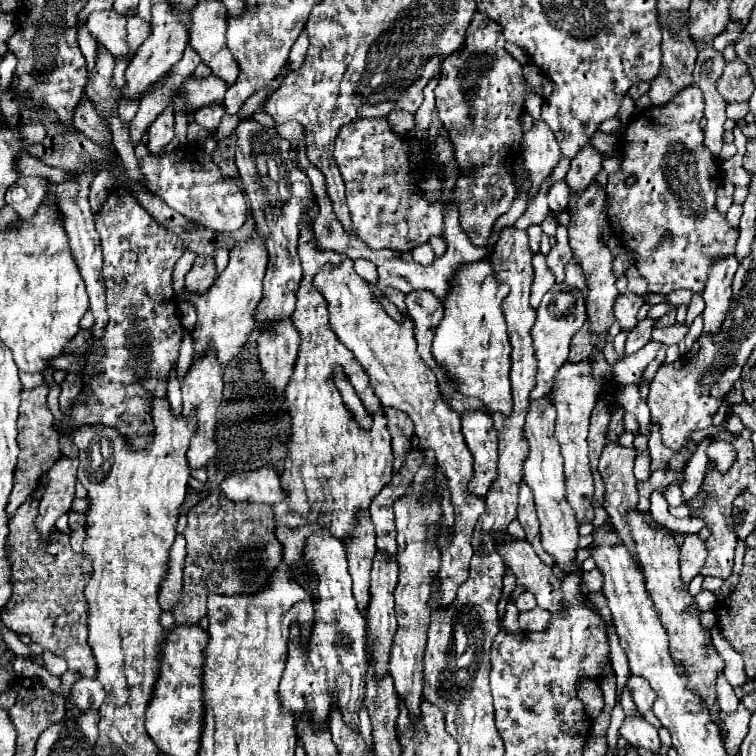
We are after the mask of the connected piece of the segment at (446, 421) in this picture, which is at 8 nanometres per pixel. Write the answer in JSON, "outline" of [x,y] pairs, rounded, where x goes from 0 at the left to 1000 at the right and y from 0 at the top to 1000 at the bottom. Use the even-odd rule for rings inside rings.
{"outline":[[[455,339],[450,352],[431,349],[415,368],[418,381],[434,399],[437,410],[437,434],[447,444],[447,450],[471,471],[479,481],[484,495],[489,497],[489,508],[508,537],[526,540],[548,558],[548,574],[553,577],[556,593],[574,595],[579,624],[593,632],[593,648],[598,656],[598,672],[603,680],[601,706],[585,706],[579,712],[585,730],[585,749],[579,763],[583,770],[581,800],[595,802],[603,792],[608,772],[619,767],[622,743],[619,738],[627,733],[622,714],[630,698],[635,680],[640,680],[638,659],[630,659],[619,648],[619,638],[624,635],[627,616],[624,601],[614,585],[608,569],[608,548],[603,548],[595,534],[587,529],[585,519],[579,516],[579,503],[574,492],[561,481],[561,476],[550,466],[550,447],[548,447],[548,426],[534,421],[534,429],[521,426],[489,389],[489,376],[481,373],[466,354],[466,344]]]}

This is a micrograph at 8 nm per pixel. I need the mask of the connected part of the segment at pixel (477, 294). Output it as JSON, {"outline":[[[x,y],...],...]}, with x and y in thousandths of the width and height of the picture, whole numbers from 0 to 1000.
{"outline":[[[646,341],[606,352],[603,365],[595,373],[595,386],[593,392],[585,397],[587,405],[587,421],[582,426],[582,431],[577,434],[574,442],[574,455],[571,455],[571,468],[577,474],[577,479],[582,484],[590,487],[590,492],[598,497],[598,503],[603,505],[603,516],[611,519],[614,524],[627,524],[635,526],[643,540],[648,545],[664,545],[667,550],[675,548],[677,542],[677,511],[675,511],[675,450],[672,450],[672,439],[669,439],[669,426],[667,426],[667,415],[664,415],[664,397],[672,389],[672,378],[667,378],[664,373],[656,373],[656,368],[651,365],[651,352],[646,347]]]}

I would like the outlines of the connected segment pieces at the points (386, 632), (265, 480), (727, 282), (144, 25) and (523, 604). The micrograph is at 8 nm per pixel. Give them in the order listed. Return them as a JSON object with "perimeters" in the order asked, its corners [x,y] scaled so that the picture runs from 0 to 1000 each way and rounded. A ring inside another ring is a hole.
{"perimeters":[[[[497,730],[495,735],[495,749],[492,749],[492,778],[489,778],[489,802],[487,802],[487,815],[484,815],[484,828],[487,828],[487,854],[492,860],[495,886],[500,894],[505,894],[513,886],[513,870],[516,870],[516,857],[519,857],[519,844],[524,836],[524,817],[521,817],[521,778],[526,770],[526,749],[524,738],[511,735],[508,730]]],[[[344,619],[325,627],[307,627],[294,638],[291,648],[307,664],[344,664],[360,669],[376,661],[370,630],[362,619]]],[[[960,339],[955,344],[947,344],[939,354],[934,384],[929,389],[934,399],[934,407],[929,413],[934,442],[950,442],[955,437],[958,418],[966,410],[968,368],[974,362],[974,354],[976,354],[974,339]]],[[[183,21],[169,24],[169,61],[175,69],[188,61],[188,56],[196,50],[196,45],[198,45],[198,29],[196,26],[188,26]]],[[[693,783],[693,786],[688,786],[688,788],[683,791],[683,804],[685,804],[688,810],[696,810],[696,807],[704,807],[704,804],[709,804],[709,794],[706,794],[706,788],[704,788],[701,783]]]]}

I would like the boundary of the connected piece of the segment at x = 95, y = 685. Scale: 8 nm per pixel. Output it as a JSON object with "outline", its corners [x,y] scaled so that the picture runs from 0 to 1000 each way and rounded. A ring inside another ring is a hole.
{"outline":[[[103,899],[95,907],[95,918],[90,923],[93,934],[103,934],[108,942],[130,939],[140,923],[138,910],[127,899]]]}

